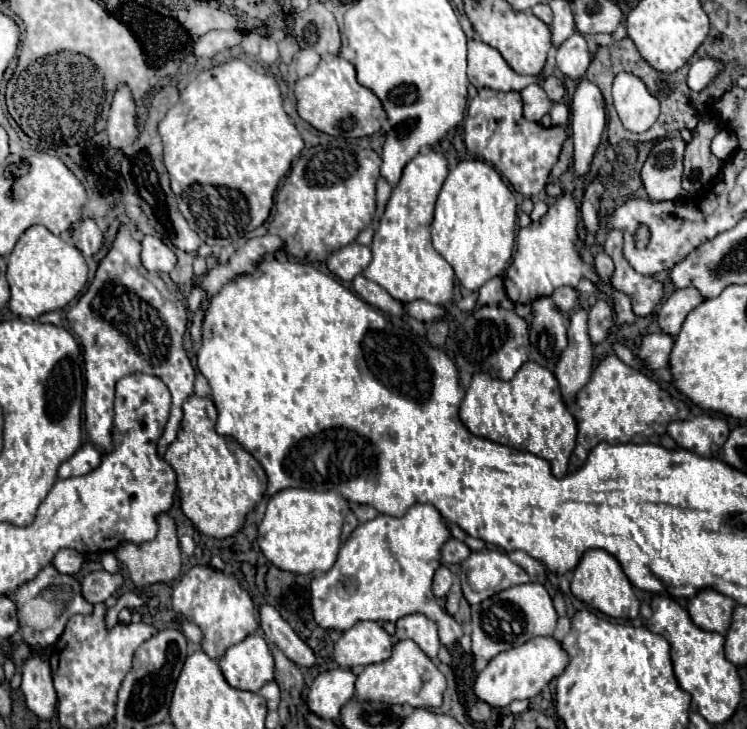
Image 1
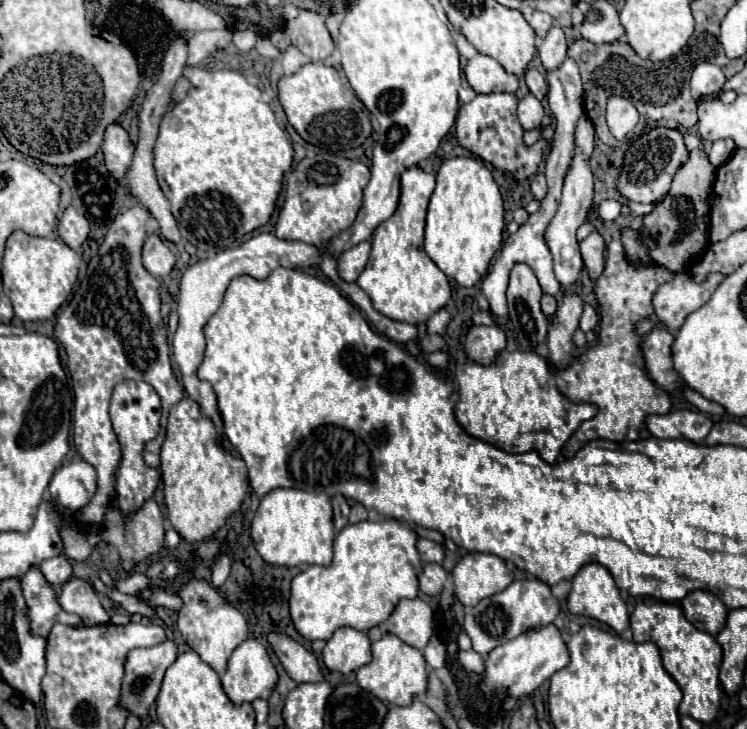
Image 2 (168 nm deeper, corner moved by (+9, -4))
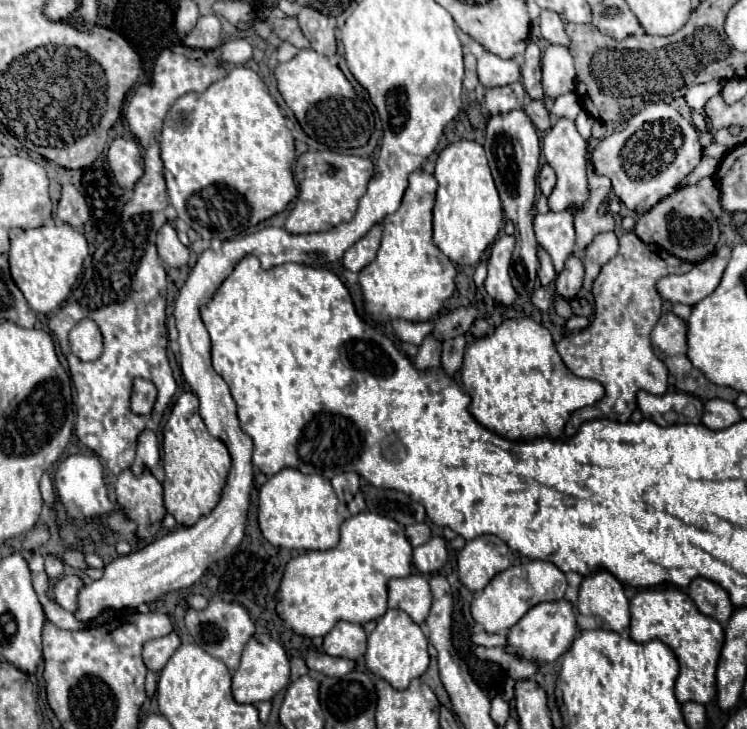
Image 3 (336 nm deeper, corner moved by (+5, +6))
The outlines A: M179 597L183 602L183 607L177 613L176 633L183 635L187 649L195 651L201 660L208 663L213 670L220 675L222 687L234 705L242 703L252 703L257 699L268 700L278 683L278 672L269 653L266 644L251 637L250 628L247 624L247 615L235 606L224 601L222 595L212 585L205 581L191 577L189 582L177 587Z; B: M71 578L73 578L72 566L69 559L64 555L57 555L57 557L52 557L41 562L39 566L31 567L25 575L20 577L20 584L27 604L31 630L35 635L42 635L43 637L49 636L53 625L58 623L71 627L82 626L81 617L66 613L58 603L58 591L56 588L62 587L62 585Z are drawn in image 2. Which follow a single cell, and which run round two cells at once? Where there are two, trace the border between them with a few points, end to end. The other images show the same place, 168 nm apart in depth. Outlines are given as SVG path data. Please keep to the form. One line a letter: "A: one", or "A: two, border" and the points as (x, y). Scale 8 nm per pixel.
A: two, border (249, 636), (232, 651), (224, 673), (220, 676)
B: two, border (38, 566), (44, 578), (56, 587)

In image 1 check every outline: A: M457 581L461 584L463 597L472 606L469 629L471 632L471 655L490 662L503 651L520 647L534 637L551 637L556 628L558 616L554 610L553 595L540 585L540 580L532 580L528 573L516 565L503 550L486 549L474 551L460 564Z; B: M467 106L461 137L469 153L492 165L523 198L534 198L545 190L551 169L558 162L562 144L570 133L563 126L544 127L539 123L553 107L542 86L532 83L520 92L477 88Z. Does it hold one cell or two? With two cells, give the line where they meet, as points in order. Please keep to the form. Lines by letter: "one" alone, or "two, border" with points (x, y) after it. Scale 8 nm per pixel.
A: two, border (532, 580), (514, 584), (500, 590), (472, 607)
B: two, border (520, 92), (522, 115), (529, 120), (538, 122)

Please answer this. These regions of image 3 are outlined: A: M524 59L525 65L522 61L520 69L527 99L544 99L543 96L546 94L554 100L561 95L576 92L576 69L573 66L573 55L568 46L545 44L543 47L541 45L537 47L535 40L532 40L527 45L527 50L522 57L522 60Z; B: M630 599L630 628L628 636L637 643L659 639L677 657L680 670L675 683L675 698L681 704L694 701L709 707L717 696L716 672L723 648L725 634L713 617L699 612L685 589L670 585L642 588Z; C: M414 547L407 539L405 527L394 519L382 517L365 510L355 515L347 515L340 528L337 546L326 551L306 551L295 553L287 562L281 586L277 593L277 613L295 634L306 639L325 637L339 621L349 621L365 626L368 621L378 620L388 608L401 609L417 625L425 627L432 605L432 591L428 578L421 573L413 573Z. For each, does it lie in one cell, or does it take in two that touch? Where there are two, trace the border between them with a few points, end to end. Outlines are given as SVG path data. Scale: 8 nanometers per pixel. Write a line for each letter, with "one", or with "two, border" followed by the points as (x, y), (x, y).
A: two, border (542, 47), (540, 69), (544, 93)
B: one
C: two, border (413, 573), (402, 577), (393, 577), (388, 582), (388, 607)

